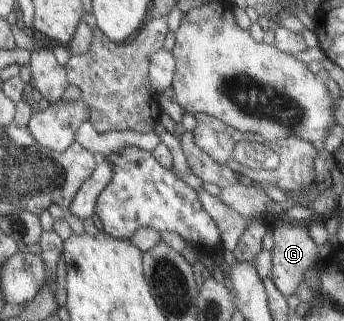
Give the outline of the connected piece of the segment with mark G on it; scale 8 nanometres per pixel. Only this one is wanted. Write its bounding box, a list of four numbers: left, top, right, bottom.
[268,220,319,298]

